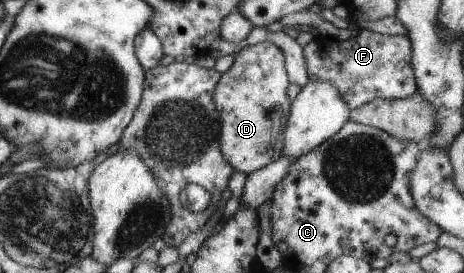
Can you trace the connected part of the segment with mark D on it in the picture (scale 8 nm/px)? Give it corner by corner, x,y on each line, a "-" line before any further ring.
270,42
240,48
232,66
220,76
214,92
220,114
220,146
234,171
250,174
283,155
284,128
292,108
286,93
290,83
286,56

